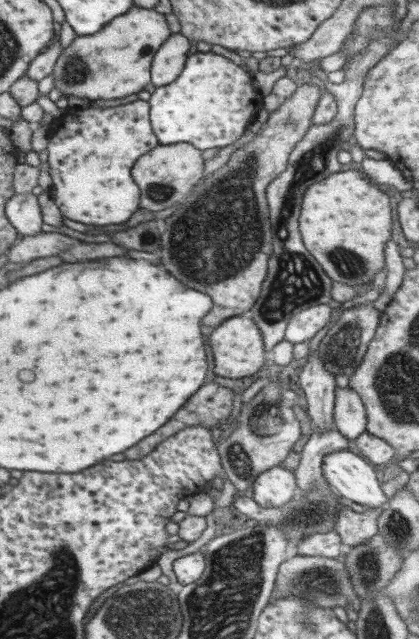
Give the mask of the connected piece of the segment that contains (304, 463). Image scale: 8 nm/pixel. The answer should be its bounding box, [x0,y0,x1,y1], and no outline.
[294,424,348,492]

